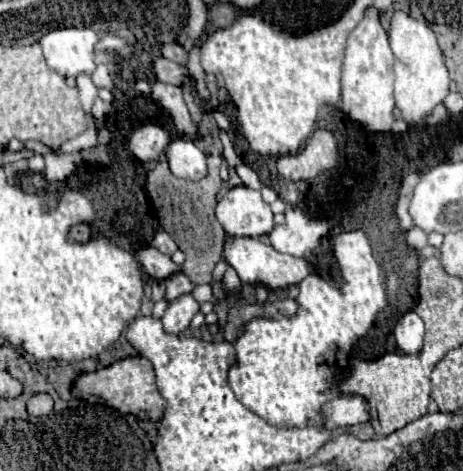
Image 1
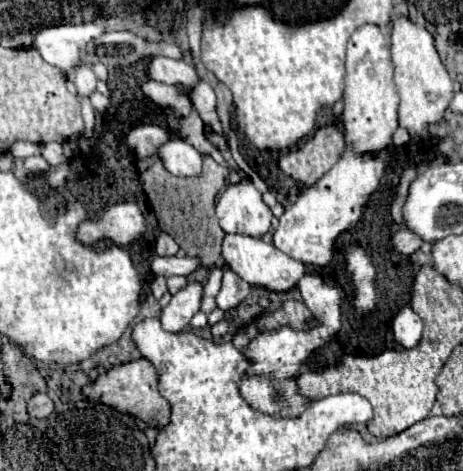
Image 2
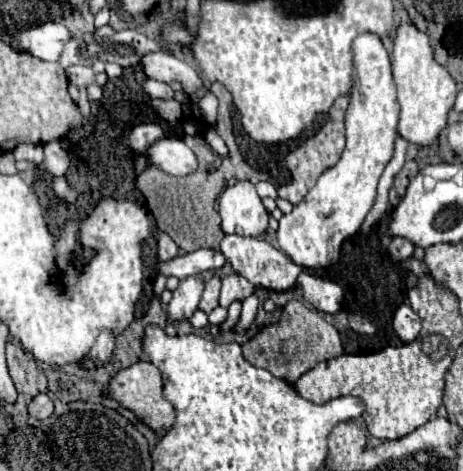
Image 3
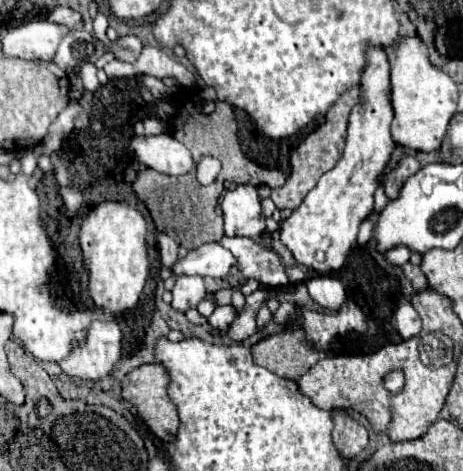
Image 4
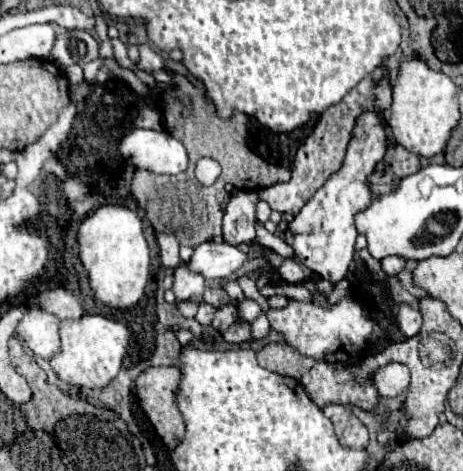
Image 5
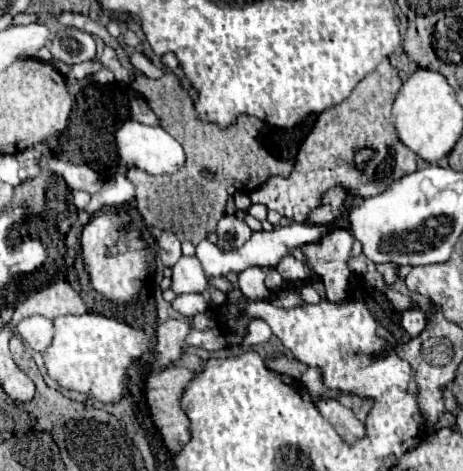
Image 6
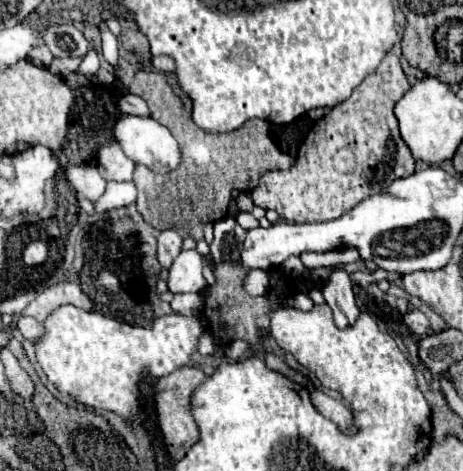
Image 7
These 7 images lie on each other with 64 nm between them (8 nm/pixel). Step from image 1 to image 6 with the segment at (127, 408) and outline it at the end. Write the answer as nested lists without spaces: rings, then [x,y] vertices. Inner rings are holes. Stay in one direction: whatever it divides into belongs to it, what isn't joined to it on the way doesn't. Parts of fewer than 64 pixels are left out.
[[[172,366],[172,368],[166,368],[162,372],[150,374],[150,378],[146,382],[146,398],[148,398],[148,404],[150,404],[154,424],[160,430],[164,444],[168,446],[168,450],[172,454],[178,454],[182,450],[182,446],[190,442],[190,436],[192,436],[190,420],[188,420],[186,412],[182,410],[182,396],[186,392],[186,386],[192,382],[192,378],[196,378],[196,374],[192,370]]]

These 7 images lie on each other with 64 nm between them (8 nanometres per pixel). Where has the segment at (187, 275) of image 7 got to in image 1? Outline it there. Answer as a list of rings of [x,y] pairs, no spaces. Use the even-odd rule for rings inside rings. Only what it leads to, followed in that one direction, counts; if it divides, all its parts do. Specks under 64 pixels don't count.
[[[192,292],[178,296],[176,300],[170,302],[170,306],[166,308],[166,314],[162,316],[162,324],[164,330],[170,334],[180,334],[182,330],[188,328],[192,316],[200,310],[200,304],[196,302],[196,298],[192,296]]]

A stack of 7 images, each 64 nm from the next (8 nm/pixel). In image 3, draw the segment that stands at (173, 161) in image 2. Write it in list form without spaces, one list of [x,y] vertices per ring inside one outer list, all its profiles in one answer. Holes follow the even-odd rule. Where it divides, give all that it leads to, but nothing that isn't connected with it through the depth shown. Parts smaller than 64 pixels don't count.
[[[160,138],[152,142],[142,156],[154,164],[156,168],[164,170],[172,176],[186,176],[192,174],[198,166],[194,152],[180,140],[180,138]]]

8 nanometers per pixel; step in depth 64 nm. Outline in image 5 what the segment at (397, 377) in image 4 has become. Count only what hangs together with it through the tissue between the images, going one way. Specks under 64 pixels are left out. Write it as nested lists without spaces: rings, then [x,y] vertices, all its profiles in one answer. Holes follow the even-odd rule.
[[[392,362],[392,364],[378,368],[372,374],[372,384],[374,384],[374,388],[380,390],[382,398],[394,398],[402,392],[402,388],[408,388],[410,372],[404,364]]]

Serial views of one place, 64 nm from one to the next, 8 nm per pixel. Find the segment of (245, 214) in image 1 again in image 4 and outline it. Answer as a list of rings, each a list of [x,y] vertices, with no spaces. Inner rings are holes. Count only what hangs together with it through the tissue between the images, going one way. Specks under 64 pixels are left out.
[[[236,186],[222,198],[224,232],[226,236],[260,238],[266,230],[264,218],[260,216],[260,198],[254,186]]]

